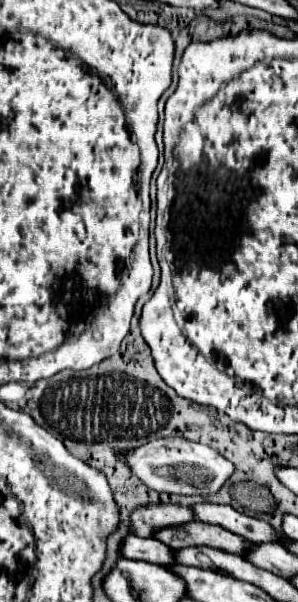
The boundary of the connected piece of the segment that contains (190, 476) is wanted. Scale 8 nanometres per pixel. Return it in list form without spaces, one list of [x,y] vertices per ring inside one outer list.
[[[166,437],[150,441],[138,449],[130,451],[116,451],[116,457],[132,469],[132,473],[150,489],[166,491],[166,493],[180,493],[180,495],[210,495],[218,491],[226,479],[234,473],[234,465],[226,461],[218,451],[182,439],[182,437]]]

